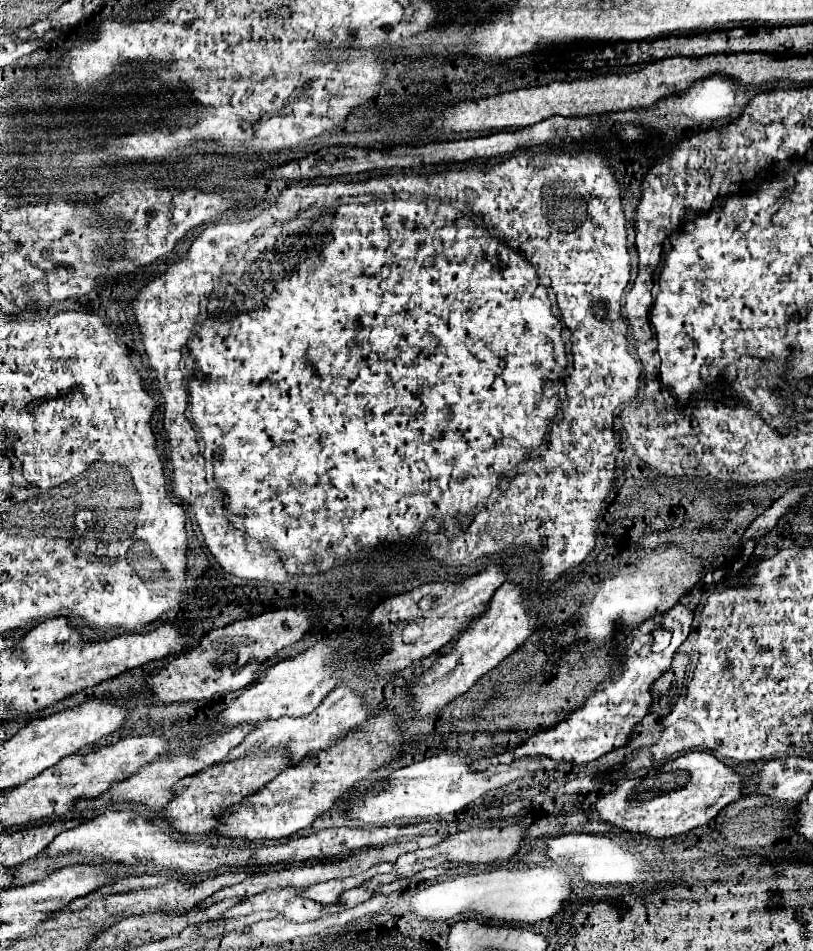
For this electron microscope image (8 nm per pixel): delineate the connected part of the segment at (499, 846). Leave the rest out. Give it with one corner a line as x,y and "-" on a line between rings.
509,824
505,828
471,828
457,832
449,838
445,838
441,844
425,848
425,850
415,850
403,854
395,864
393,864
393,874
395,878
407,878
413,876
419,870
431,868
431,866
441,866
445,862
465,862
465,864
489,864
495,860
507,860
513,858
523,842
525,836
525,826
521,824

